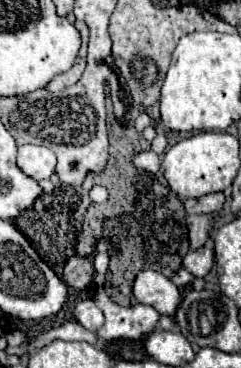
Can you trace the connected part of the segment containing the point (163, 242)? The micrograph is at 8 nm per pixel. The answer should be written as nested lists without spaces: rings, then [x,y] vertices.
[[[112,112],[108,116],[108,134],[110,134],[110,160],[108,160],[108,166],[100,174],[100,184],[108,188],[110,198],[104,204],[92,204],[88,210],[98,210],[98,218],[94,218],[94,220],[104,218],[102,240],[108,240],[112,246],[110,248],[110,256],[112,256],[110,258],[110,284],[112,284],[110,290],[112,292],[108,292],[108,296],[120,306],[130,306],[132,284],[134,284],[136,274],[140,270],[154,268],[156,272],[162,272],[164,276],[172,278],[174,272],[182,266],[182,258],[188,254],[190,242],[188,242],[188,228],[186,228],[186,212],[184,212],[180,198],[172,190],[164,188],[156,180],[156,176],[152,176],[148,172],[140,172],[132,166],[132,158],[144,150],[150,150],[150,142],[140,132],[136,132],[134,126],[122,126],[120,122],[116,122]]]

